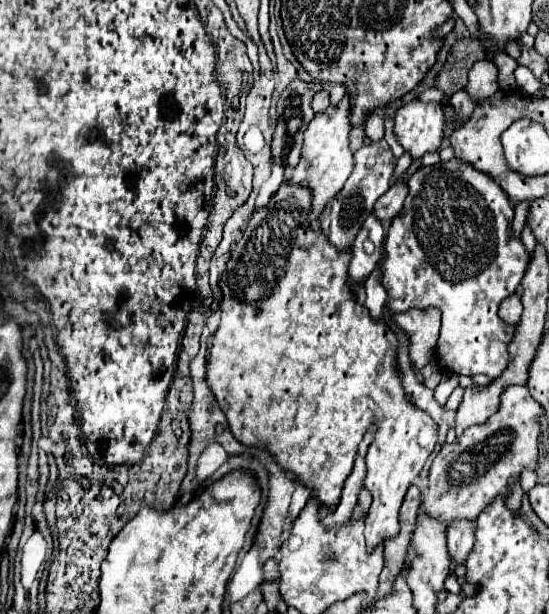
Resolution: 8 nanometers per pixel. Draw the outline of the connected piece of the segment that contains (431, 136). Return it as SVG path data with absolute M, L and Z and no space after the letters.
M413 99L395 111L393 133L413 159L421 159L425 153L441 147L443 125L445 115L441 103Z

